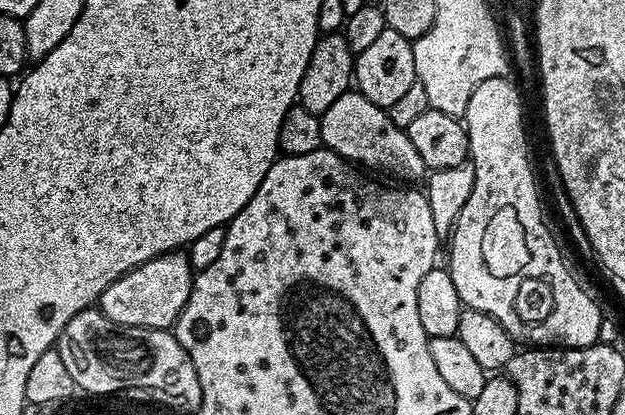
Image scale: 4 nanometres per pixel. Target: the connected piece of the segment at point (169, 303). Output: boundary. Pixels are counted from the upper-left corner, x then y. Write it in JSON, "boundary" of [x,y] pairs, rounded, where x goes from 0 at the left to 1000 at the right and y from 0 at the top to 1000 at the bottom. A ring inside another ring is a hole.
{"boundary":[[[267,607],[187,670],[187,680],[181,680],[158,711],[158,749],[194,786],[272,793],[302,723],[309,682],[306,629],[290,607]]]}

